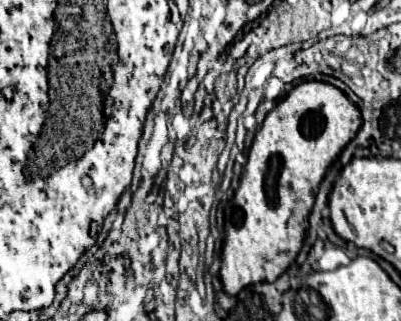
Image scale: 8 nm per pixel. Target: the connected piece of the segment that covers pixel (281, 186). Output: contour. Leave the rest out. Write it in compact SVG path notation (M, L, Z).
M323 81L299 83L265 117L263 127L257 131L253 139L239 189L235 191L235 197L229 201L225 209L225 243L221 255L221 283L225 293L237 295L247 285L275 281L297 259L309 225L305 221L313 209L315 195L325 177L325 171L333 163L333 159L345 149L345 145L357 135L361 125L361 111L345 97L343 91Z

